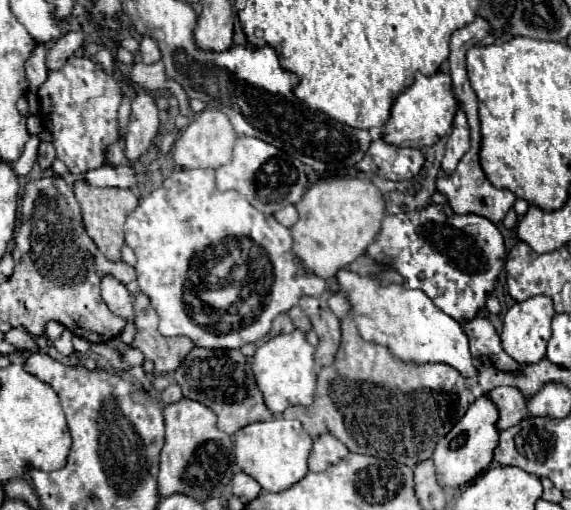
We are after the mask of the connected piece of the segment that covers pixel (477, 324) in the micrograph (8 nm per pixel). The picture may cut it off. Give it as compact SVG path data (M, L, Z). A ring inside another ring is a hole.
M474 317L468 323L462 323L462 329L470 341L470 353L478 361L486 361L496 365L502 371L516 371L520 365L504 353L500 345L500 337L494 325L486 317Z

